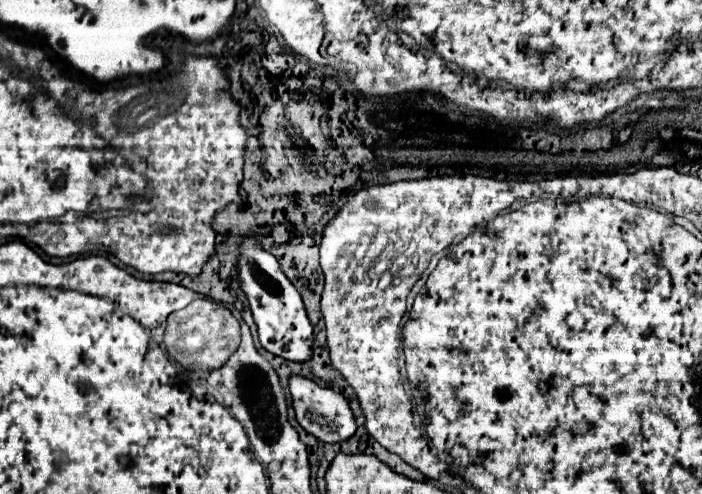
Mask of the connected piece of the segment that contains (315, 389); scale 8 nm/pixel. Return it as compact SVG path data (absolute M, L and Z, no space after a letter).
M300 375L290 377L290 393L294 399L292 405L296 411L296 419L304 427L306 433L314 435L316 439L320 439L324 443L340 443L340 441L350 439L356 433L356 429L358 429L356 419L352 415L348 401L340 393L330 391L328 387L318 387L314 381L300 377Z

